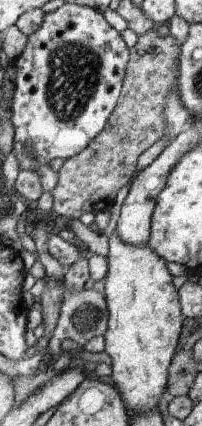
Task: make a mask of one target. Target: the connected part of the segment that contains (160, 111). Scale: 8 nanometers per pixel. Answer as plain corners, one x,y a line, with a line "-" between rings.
157,26
151,28
149,32
145,32
143,36
138,36
137,43
130,48
124,85
117,106
109,116
105,128
79,154
68,158
57,172
57,186
52,193
54,202
52,210
57,215
63,216
63,218
79,219
84,212
97,213
100,210
110,209
115,202
117,192
134,179
133,174
137,170
139,156
163,137
167,130
167,124
165,124
167,94
177,84
181,47
179,40
175,40
171,34
161,36

